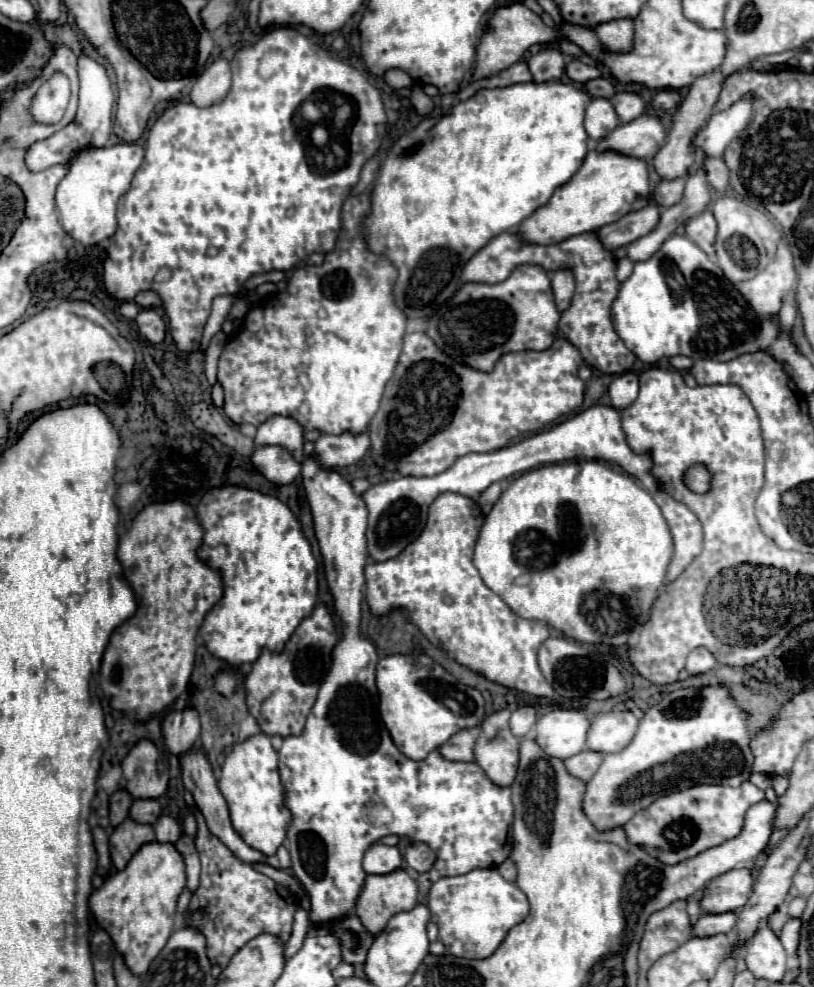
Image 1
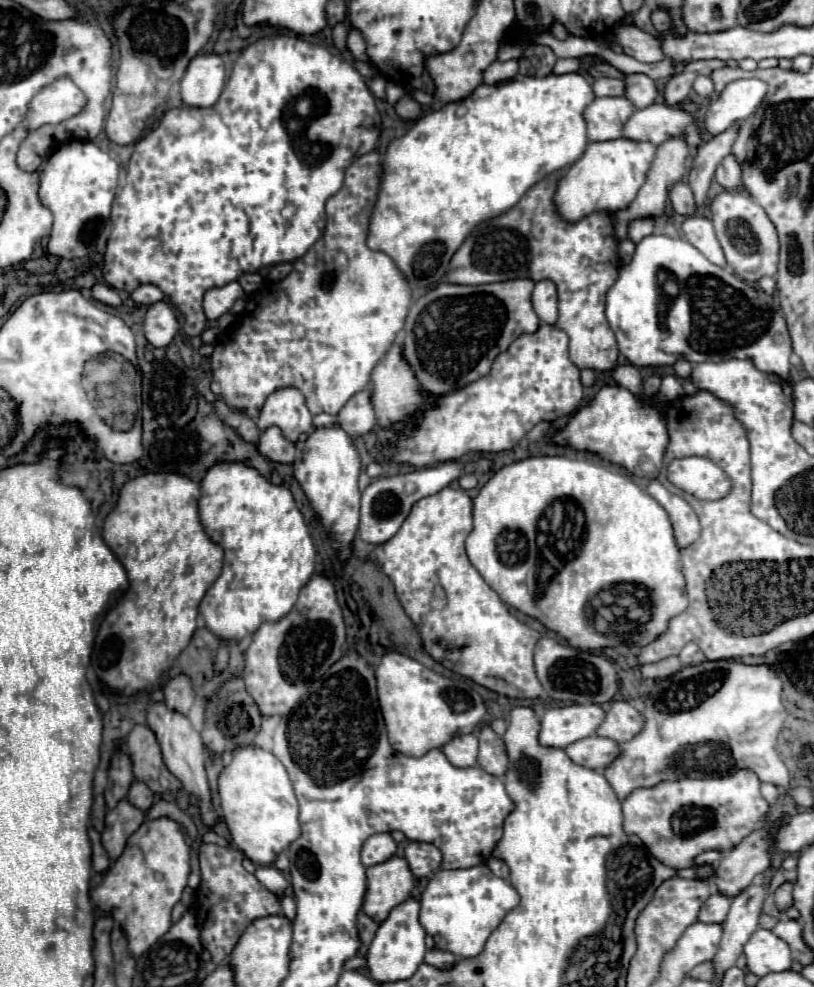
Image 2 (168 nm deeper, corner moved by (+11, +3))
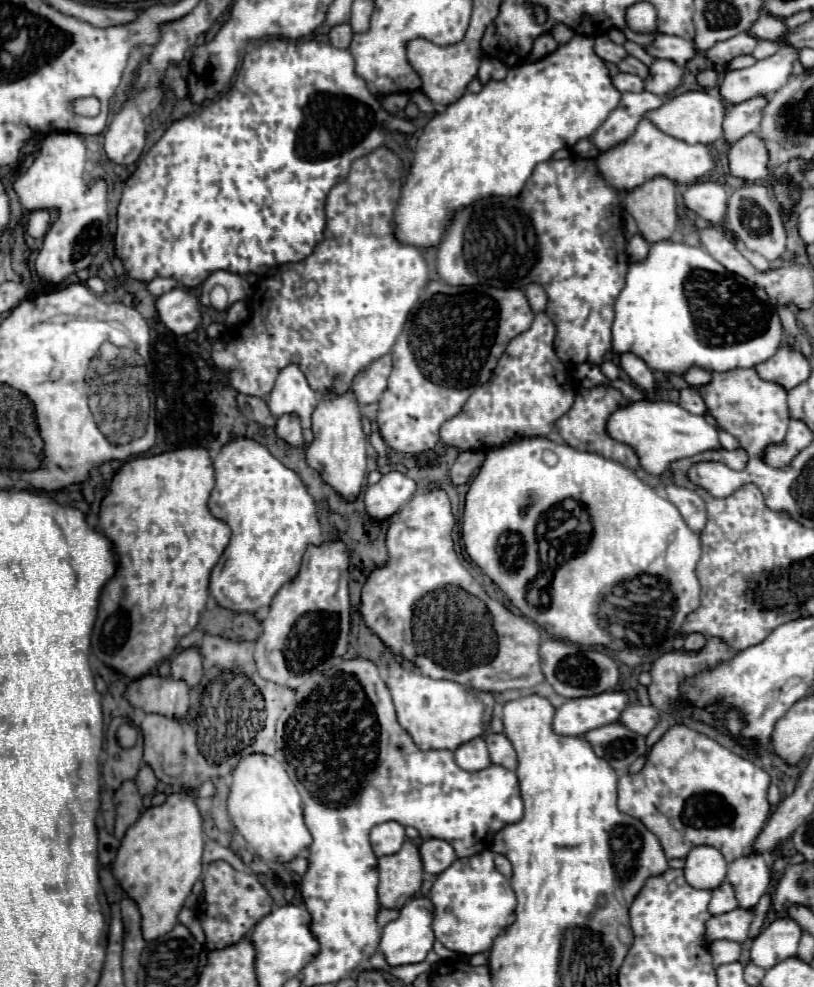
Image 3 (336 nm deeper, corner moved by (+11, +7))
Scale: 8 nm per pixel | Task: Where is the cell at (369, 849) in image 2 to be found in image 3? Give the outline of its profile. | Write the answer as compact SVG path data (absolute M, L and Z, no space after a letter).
M393 820L377 824L371 830L371 844L373 844L373 850L379 858L399 852L405 838L407 838L405 828L399 822L393 822Z

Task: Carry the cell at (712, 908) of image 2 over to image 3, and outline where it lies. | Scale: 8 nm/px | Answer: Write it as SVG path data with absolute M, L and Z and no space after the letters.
M723 882L723 884L721 884L719 888L715 888L711 894L713 894L713 898L711 898L711 902L709 902L709 912L711 912L713 916L731 912L731 910L735 910L735 908L739 906L739 900L735 898L735 890L733 890L733 886L731 886L729 882Z

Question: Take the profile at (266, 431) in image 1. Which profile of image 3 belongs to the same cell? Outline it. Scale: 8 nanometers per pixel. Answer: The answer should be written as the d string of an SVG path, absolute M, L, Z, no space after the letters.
M289 364L287 368L281 370L275 388L269 394L269 408L273 416L283 416L283 414L297 414L301 416L301 424L305 428L311 428L311 414L319 402L319 394L311 390L305 374L297 364Z

